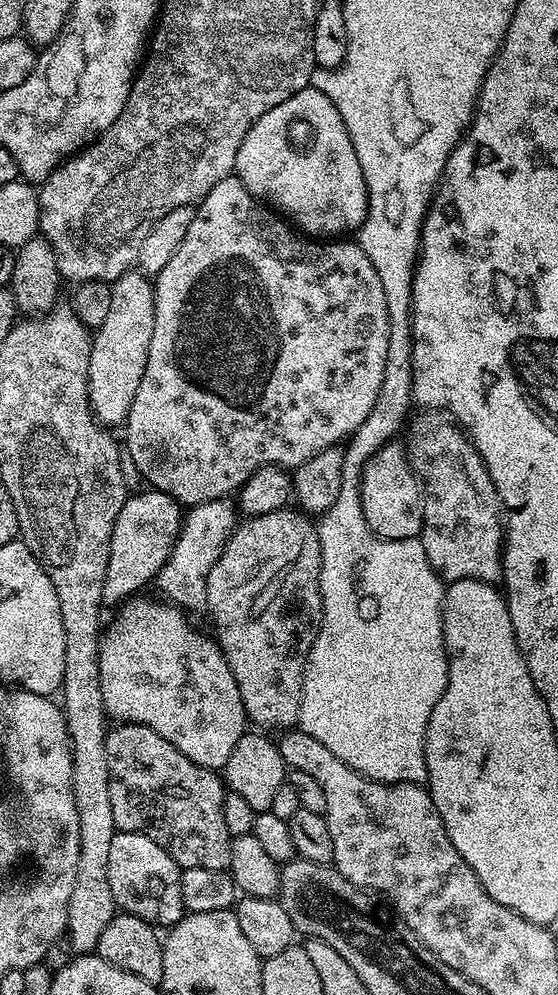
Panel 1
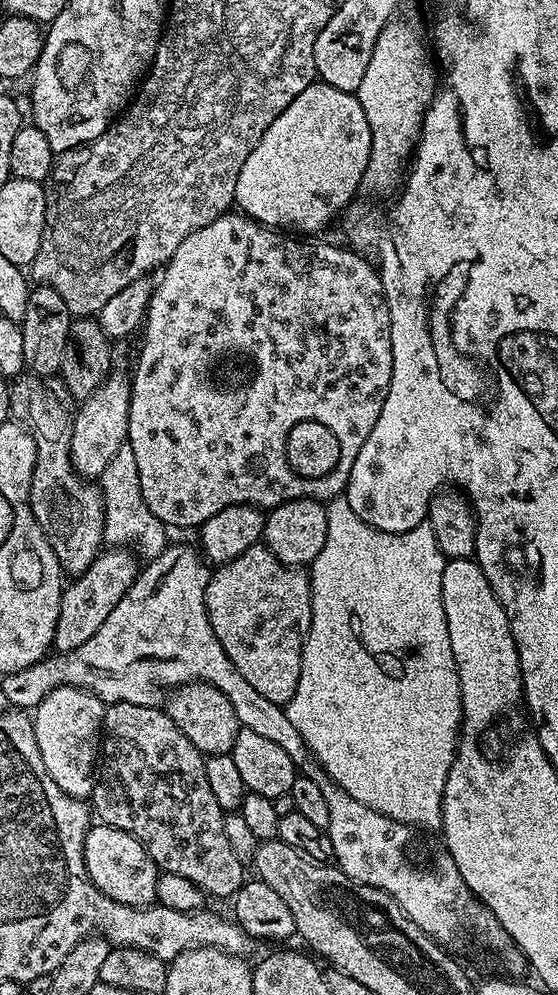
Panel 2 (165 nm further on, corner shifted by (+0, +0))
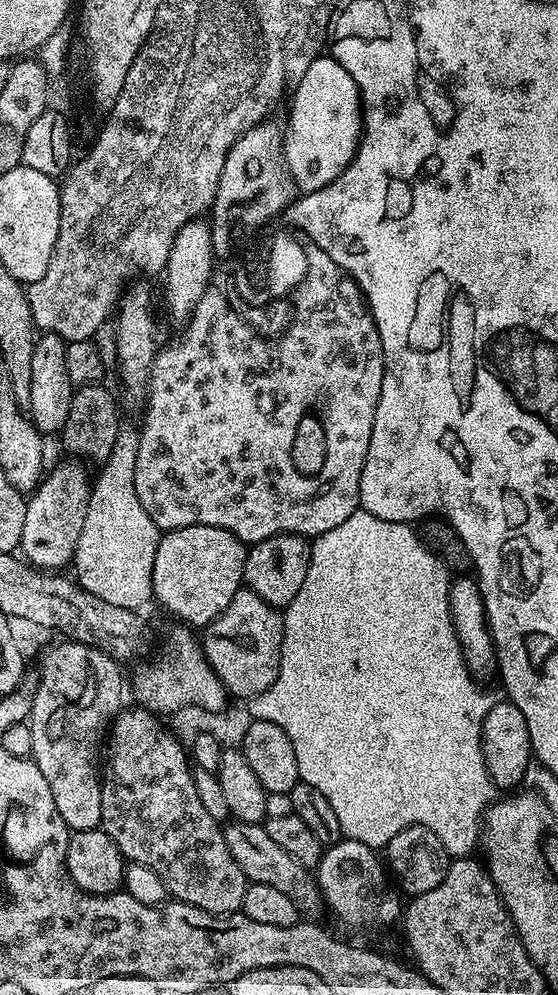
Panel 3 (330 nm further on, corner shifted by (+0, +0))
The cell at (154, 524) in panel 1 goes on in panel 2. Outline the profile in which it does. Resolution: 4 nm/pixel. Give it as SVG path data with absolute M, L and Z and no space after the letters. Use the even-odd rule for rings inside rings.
M109 547L101 551L96 561L80 576L75 577L71 581L72 584L69 583L65 587L62 594L62 606L58 610L58 626L54 645L57 653L63 654L70 650L78 650L78 646L82 646L82 642L87 642L98 631L98 626L106 622L110 610L114 610L118 602L122 602L126 590L130 590L130 586L136 580L138 563L136 564L135 559L137 560L137 557L123 547Z

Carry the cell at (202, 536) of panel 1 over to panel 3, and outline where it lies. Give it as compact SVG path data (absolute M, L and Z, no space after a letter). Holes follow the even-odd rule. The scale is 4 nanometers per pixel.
M176 626L168 636L160 657L153 668L145 672L136 672L132 676L132 692L137 696L139 703L154 714L171 712L177 714L184 706L198 706L207 714L224 712L230 704L230 693L218 674L212 672L204 656L201 641L191 636L193 633L187 627Z

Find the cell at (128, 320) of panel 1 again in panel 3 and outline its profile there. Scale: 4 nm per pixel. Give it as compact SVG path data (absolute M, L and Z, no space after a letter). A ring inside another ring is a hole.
M80 462L72 463L76 464L60 464L53 472L51 469L27 497L26 522L22 525L19 551L37 570L64 570L73 563L75 547L85 525L92 484L84 469L87 467Z

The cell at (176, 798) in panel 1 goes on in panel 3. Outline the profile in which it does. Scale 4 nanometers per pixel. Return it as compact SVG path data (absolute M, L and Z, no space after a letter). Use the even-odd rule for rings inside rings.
M125 707L117 712L106 736L108 761L105 759L102 764L99 827L114 842L114 846L118 846L125 861L150 866L150 870L162 878L173 901L212 912L215 916L239 913L244 907L244 895L250 882L230 855L223 827L206 814L206 806L202 806L202 798L198 798L189 753L174 737L160 729L156 721L159 719L152 712L135 707Z

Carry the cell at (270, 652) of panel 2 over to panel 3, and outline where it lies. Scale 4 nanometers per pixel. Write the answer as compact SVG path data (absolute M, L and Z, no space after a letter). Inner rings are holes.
M241 590L230 598L230 606L203 629L202 647L212 672L218 674L229 693L236 698L251 698L265 692L278 678L283 637L281 609L270 606L258 594Z

